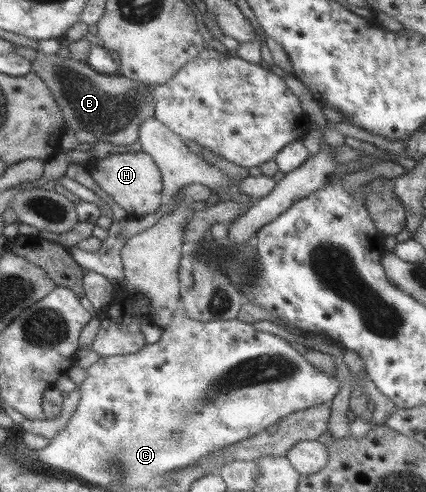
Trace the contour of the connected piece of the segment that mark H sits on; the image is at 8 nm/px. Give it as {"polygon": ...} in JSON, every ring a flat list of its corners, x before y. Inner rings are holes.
{"polygon":[[142,150,139,152,109,154,103,158,92,159,88,174,94,183,112,197,127,213,127,217,137,217,154,213,162,204,162,185,158,167,153,159]]}

